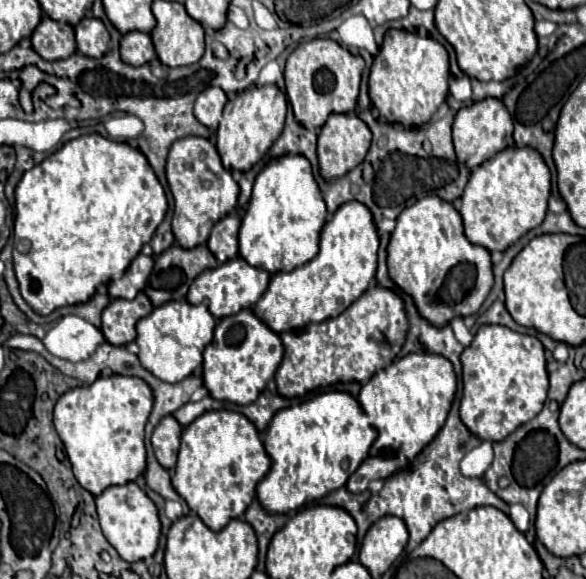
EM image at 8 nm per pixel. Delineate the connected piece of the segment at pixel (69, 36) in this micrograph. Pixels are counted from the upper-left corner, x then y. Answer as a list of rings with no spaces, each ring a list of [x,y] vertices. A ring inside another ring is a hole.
[[[43,17],[37,29],[31,35],[33,49],[47,61],[67,59],[77,51],[75,45],[75,31],[73,25],[55,21],[51,17]]]

